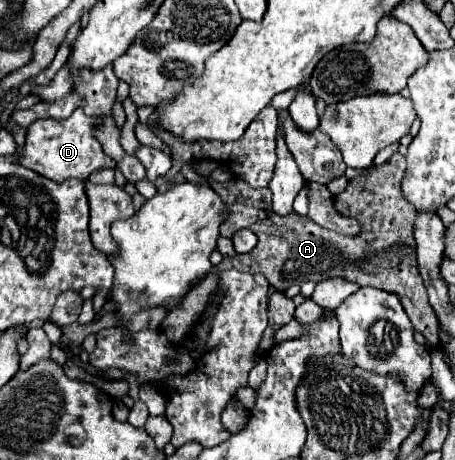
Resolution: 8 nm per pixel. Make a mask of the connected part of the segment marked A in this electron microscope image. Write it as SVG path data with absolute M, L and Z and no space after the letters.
M395 152L385 164L381 166L371 166L367 168L367 172L363 176L357 176L353 180L349 180L345 192L341 192L335 198L335 208L337 212L355 218L361 226L363 232L359 236L341 236L335 232L329 232L321 226L317 226L309 216L299 216L299 214L289 214L289 216L279 216L271 214L269 218L265 218L265 222L257 222L251 226L251 232L255 232L257 236L257 246L241 256L235 256L229 260L229 266L241 270L241 272L253 272L253 274L263 274L273 288L277 290L287 290L291 284L303 284L307 280L311 282L321 282L327 278L343 278L349 282L355 282L359 286L371 286L371 288L379 288L391 294L397 294L405 300L411 300L417 296L417 304L403 304L405 312L409 314L409 320L413 322L413 328L417 332L421 332L427 338L427 346L429 348L437 348L439 346L439 338L437 338L437 316L433 312L433 308L429 306L427 300L427 290L425 284L421 282L419 276L419 268L417 268L417 258L415 258L415 238L413 238L413 222L417 218L417 210L413 210L413 206L405 200L405 196L401 194L401 178L405 174L407 162L405 158Z

